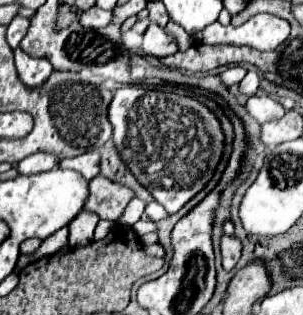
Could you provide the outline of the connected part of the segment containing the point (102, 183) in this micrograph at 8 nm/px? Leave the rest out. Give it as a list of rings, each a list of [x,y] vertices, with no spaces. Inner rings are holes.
[[[97,175],[93,181],[89,181],[89,199],[85,201],[83,209],[95,211],[101,219],[117,221],[123,209],[127,207],[127,203],[131,201],[131,197],[133,197],[131,189],[113,183],[103,175]],[[117,197],[119,197],[119,205],[117,205]]]

